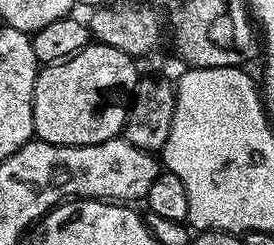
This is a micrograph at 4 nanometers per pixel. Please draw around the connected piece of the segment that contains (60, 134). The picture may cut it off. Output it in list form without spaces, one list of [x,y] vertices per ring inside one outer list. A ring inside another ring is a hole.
[[[93,41],[61,63],[42,66],[33,90],[34,136],[55,145],[95,145],[118,138],[125,126],[127,100],[139,78],[136,65],[135,59],[127,53]]]

